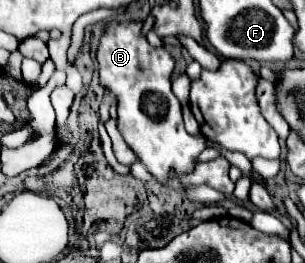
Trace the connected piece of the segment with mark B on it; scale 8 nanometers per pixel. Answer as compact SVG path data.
M139 21L105 23L97 47L99 85L115 95L117 127L125 143L135 151L137 159L151 171L157 181L167 183L169 169L175 169L175 177L193 169L193 159L205 149L205 137L187 135L179 99L171 91L175 59L167 49L149 45L141 27L143 23Z

